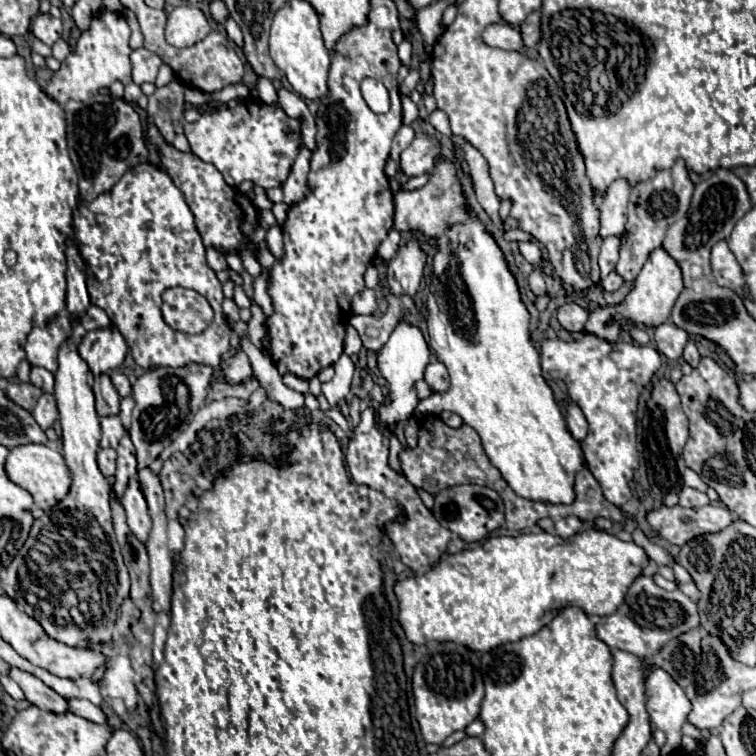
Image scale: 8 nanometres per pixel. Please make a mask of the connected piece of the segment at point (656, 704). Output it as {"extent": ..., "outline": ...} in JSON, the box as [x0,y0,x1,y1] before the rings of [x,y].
{"extent":[646,669,692,753],"outline":[[[662,669],[648,671],[646,693],[646,709],[650,713],[650,719],[668,737],[666,745],[662,747],[664,753],[678,749],[682,739],[682,725],[688,721],[688,713],[692,709],[688,697],[684,695],[682,687],[676,685],[672,677],[668,677],[668,673]]]}

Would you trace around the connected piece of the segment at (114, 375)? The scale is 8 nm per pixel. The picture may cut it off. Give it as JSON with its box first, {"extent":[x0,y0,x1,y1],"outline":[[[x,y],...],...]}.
{"extent":[110,371,132,397],"outline":[[[112,371],[112,373],[110,373],[110,379],[112,379],[116,391],[120,393],[120,397],[128,397],[128,395],[132,393],[132,389],[130,389],[130,381],[128,381],[128,377],[126,377],[124,373]]]}

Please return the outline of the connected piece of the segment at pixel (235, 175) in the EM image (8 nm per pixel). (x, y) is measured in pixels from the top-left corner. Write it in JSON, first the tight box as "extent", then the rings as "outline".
{"extent":[184,99,304,189],"outline":[[[246,99],[234,109],[224,107],[214,113],[202,113],[198,121],[184,125],[184,135],[190,143],[190,151],[202,161],[212,163],[228,185],[238,187],[248,179],[270,189],[282,187],[290,175],[290,167],[304,145],[300,125],[302,121],[290,119],[278,103],[266,105],[260,99]]]}

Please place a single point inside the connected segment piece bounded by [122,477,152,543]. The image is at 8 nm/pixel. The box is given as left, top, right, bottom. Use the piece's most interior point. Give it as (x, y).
(137, 517)

